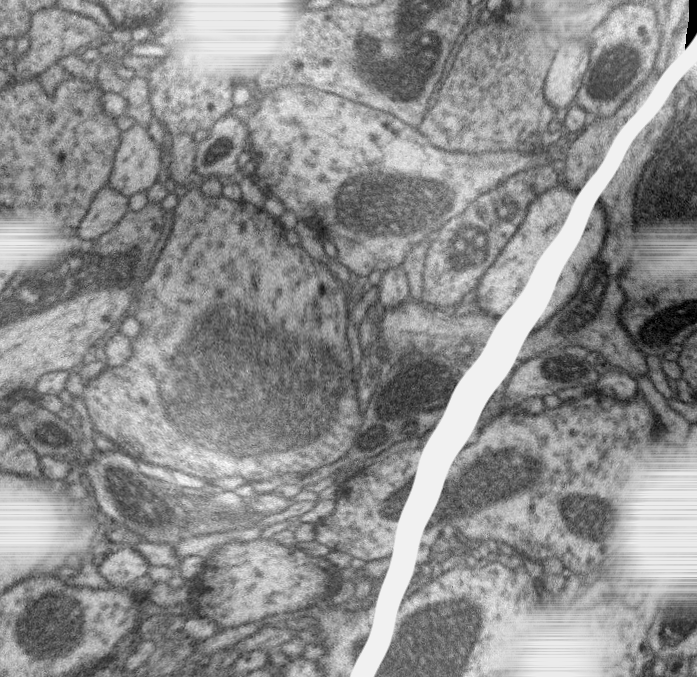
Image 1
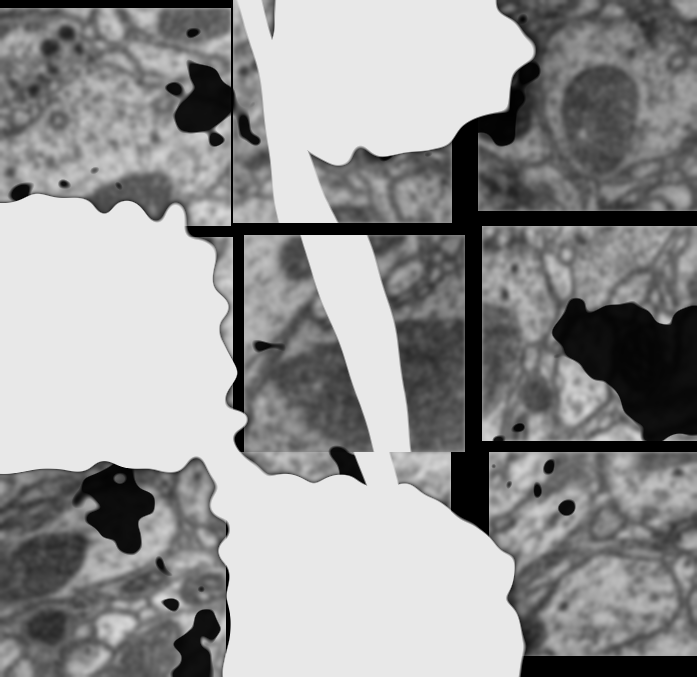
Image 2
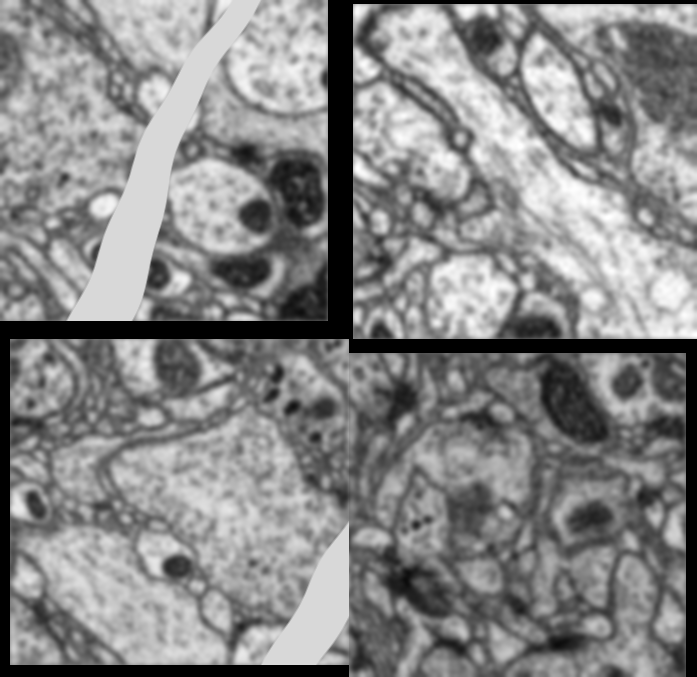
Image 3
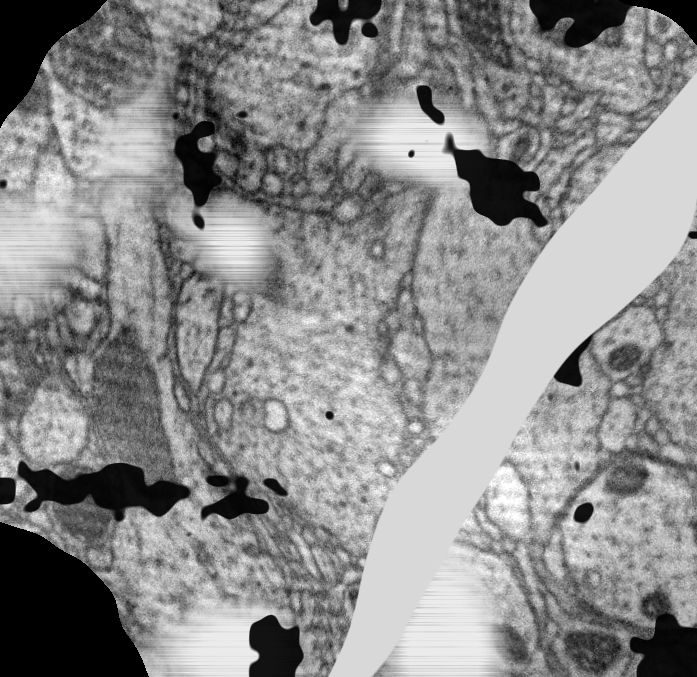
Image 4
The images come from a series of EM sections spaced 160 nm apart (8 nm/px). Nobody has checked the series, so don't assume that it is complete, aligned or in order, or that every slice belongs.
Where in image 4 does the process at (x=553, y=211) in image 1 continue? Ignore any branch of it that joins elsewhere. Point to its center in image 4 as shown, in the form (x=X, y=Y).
(x=196, y=327)

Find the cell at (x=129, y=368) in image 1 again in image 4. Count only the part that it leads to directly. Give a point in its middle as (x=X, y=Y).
(x=305, y=342)

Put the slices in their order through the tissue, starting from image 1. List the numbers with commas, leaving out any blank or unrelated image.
1, 2, 3, 4

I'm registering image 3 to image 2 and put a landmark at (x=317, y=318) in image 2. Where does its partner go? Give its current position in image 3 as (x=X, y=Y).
(x=91, y=641)

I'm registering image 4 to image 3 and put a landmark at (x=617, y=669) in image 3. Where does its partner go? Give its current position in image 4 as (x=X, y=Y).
(x=353, y=276)

